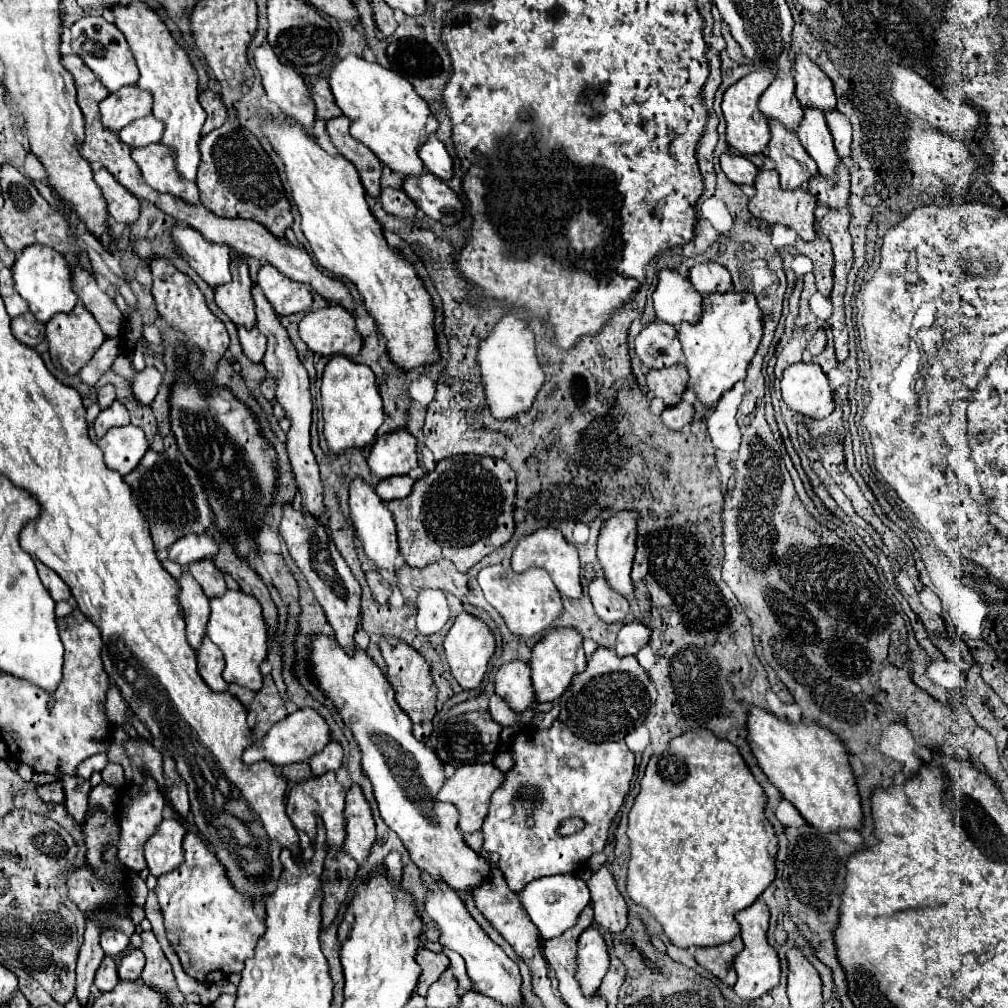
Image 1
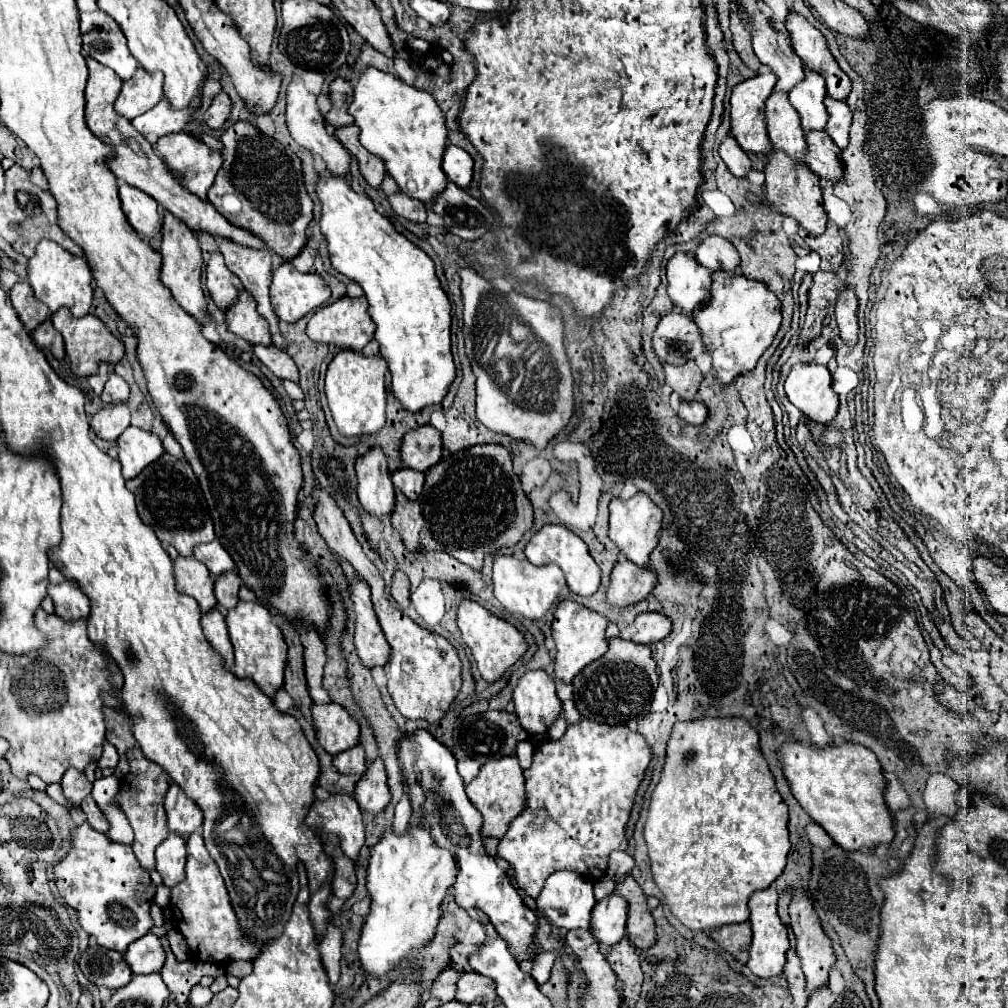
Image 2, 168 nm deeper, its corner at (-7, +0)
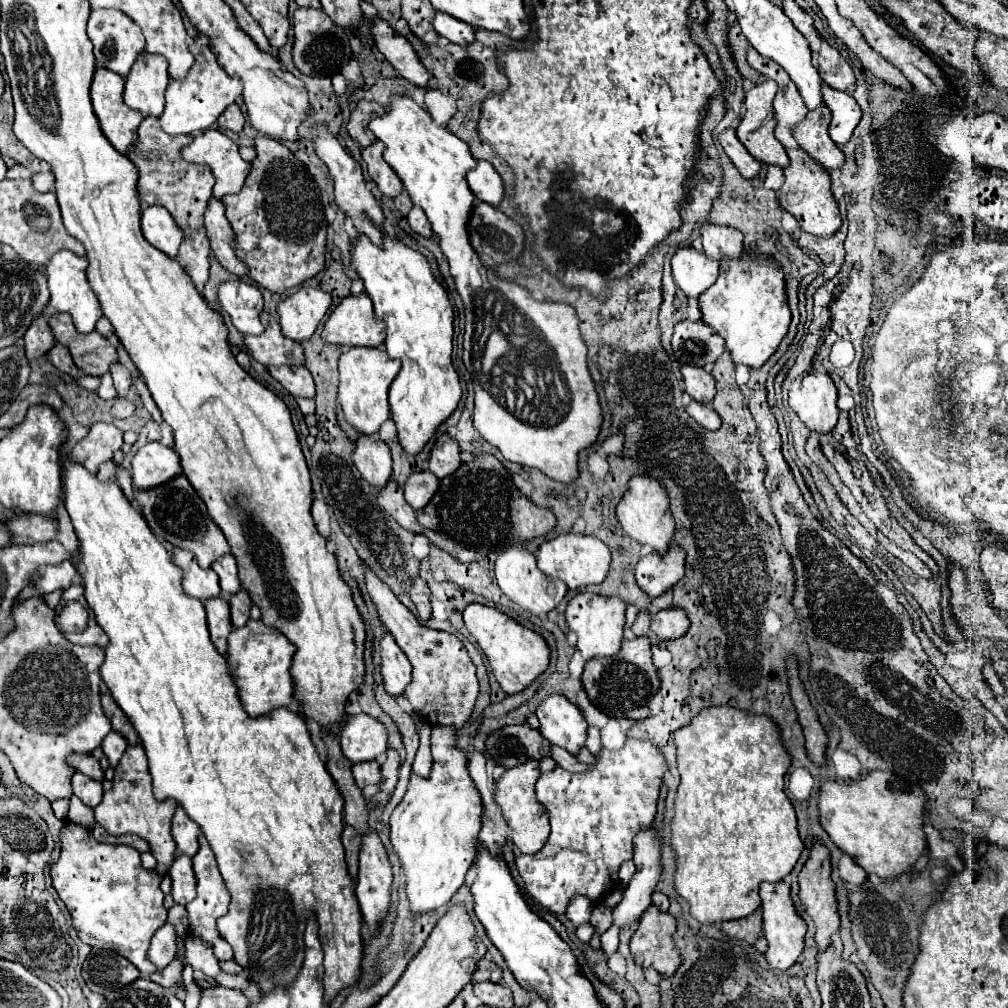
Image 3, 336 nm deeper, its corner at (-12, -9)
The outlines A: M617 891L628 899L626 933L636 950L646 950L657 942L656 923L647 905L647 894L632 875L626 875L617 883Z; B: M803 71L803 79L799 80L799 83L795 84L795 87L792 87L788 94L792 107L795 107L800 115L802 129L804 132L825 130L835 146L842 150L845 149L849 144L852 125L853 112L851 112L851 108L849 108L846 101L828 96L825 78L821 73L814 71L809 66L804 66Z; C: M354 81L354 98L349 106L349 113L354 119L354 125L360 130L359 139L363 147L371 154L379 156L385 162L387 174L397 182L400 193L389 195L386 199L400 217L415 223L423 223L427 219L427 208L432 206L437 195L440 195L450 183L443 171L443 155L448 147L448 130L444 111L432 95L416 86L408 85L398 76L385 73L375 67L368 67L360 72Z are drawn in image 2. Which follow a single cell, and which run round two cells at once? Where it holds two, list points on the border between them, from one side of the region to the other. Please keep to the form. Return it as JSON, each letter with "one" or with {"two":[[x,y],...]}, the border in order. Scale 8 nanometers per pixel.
{"A":"one","B":{"two":[[827,96],[823,99],[827,113],[824,129]]},"C":{"two":[[400,192],[402,191],[416,198],[426,208]]}}

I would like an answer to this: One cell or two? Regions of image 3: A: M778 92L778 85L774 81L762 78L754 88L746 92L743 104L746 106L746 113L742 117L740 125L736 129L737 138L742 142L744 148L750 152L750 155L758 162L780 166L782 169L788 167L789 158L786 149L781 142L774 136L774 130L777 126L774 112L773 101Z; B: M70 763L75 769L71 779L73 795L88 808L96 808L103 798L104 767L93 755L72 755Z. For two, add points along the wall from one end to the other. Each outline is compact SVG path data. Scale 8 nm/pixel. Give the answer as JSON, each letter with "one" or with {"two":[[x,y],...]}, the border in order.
{"A":"one","B":{"two":[[75,772],[79,771],[100,782]]}}

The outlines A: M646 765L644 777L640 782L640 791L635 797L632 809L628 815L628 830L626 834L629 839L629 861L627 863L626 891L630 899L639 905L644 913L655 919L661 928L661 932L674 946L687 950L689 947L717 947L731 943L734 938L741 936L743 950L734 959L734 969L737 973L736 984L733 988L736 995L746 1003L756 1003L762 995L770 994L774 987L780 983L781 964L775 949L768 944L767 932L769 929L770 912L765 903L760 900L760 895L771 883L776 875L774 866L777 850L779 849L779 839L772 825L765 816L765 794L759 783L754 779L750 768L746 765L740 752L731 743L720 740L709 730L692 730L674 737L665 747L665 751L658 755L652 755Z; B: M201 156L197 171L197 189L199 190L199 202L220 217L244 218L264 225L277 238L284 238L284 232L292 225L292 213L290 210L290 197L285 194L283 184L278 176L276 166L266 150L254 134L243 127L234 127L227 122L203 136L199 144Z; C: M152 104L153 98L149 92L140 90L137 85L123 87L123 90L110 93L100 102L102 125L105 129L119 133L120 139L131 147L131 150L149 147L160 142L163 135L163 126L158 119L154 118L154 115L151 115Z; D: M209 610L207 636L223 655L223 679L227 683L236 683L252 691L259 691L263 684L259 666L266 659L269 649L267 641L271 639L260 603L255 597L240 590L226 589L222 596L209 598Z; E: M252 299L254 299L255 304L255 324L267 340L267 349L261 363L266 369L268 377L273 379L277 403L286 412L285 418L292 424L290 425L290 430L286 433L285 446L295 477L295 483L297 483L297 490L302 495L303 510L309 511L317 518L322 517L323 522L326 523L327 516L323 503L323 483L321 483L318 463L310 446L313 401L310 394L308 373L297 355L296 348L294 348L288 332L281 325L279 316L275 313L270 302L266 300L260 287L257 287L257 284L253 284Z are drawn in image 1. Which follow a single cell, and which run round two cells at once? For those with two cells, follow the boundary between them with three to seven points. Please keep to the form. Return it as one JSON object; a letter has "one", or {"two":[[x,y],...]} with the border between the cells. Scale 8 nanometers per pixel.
{"A":{"two":[[759,898],[734,916],[735,921],[739,925],[741,935]]},"B":"one","C":{"two":[[150,114],[130,122],[118,132]]},"D":"one","E":"one"}

